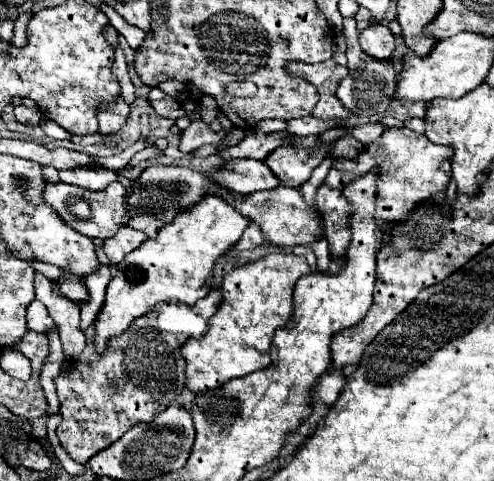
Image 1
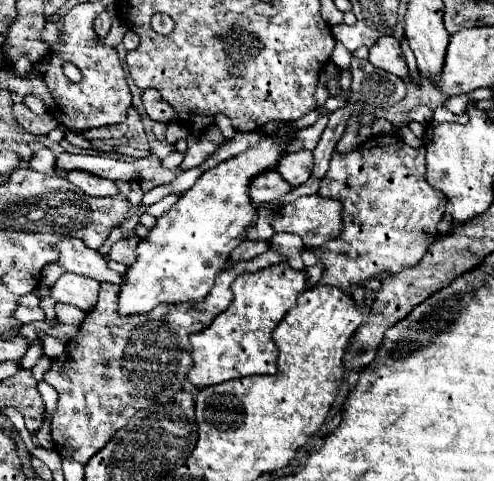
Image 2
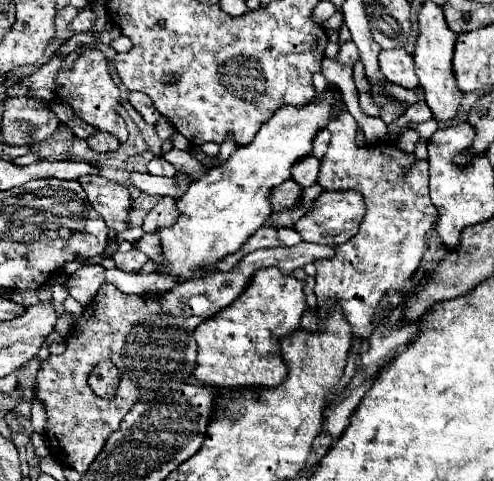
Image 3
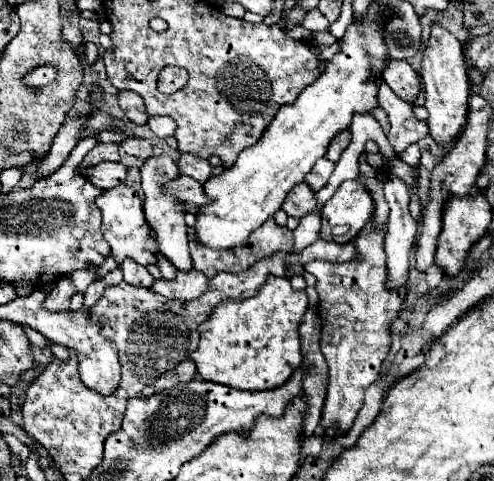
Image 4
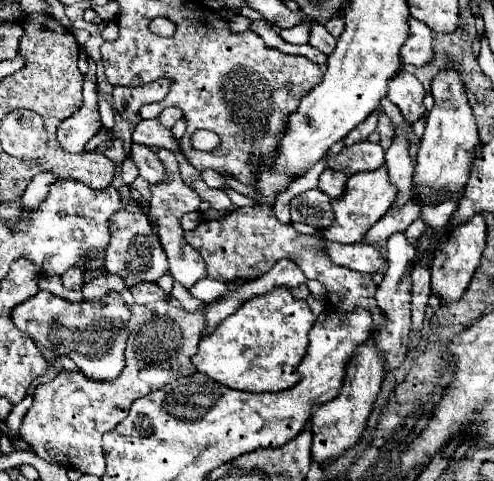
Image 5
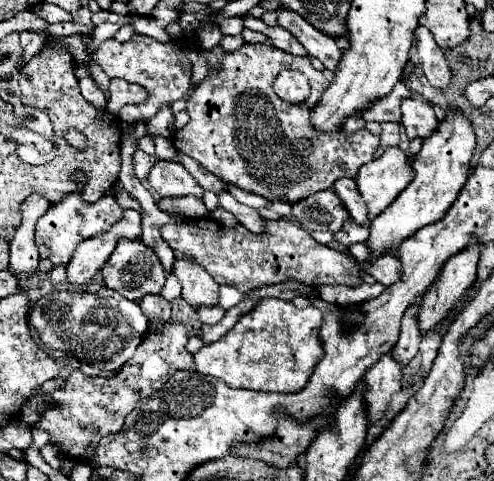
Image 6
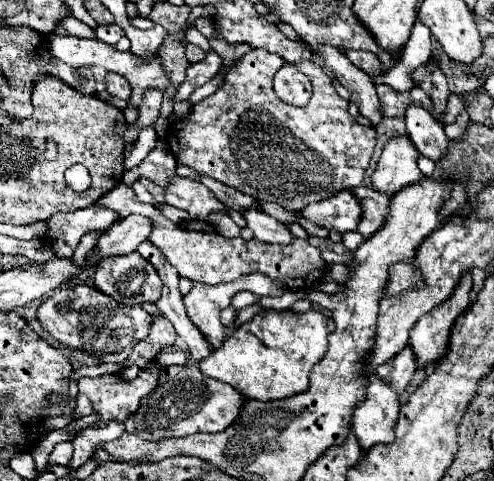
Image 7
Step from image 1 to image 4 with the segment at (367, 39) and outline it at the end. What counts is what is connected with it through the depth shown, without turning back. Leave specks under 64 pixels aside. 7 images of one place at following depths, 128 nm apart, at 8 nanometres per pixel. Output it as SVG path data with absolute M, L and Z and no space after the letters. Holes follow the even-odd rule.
M388 60L388 66L384 68L382 74L384 82L400 96L402 100L408 100L410 104L416 102L422 86L420 86L420 76L412 70L412 66L404 60Z

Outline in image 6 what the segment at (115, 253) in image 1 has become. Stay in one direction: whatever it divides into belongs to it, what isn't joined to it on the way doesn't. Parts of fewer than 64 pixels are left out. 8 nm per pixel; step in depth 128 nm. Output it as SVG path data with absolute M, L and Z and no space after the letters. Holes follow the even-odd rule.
M144 296L140 308L150 318L150 322L156 324L156 328L170 322L170 304L162 296Z

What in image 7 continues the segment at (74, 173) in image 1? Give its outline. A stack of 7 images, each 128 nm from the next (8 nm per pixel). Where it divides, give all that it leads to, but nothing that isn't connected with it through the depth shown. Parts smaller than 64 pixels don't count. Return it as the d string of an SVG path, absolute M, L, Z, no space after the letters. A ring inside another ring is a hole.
M132 252L128 256L110 256L108 260L102 260L98 264L98 268L96 268L94 286L100 292L116 298L116 302L126 304L126 306L144 304L144 302L158 302L160 290L162 290L162 282L160 282L158 272L138 252Z

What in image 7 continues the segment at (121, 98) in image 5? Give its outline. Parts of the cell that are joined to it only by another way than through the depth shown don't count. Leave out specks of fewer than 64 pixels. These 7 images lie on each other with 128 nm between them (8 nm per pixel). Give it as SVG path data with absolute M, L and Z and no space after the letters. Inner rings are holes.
M108 72L106 74L106 86L108 86L108 92L112 96L116 96L116 98L122 98L122 100L128 100L130 98L130 84L120 74Z

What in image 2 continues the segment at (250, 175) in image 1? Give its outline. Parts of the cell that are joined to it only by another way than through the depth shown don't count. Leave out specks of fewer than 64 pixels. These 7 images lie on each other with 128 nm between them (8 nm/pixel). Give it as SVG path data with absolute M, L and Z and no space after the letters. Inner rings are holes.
M264 172L264 174L256 176L250 182L250 186L252 186L250 194L252 194L256 206L278 200L280 196L284 196L286 192L292 190L292 186L288 182L284 182L278 172Z

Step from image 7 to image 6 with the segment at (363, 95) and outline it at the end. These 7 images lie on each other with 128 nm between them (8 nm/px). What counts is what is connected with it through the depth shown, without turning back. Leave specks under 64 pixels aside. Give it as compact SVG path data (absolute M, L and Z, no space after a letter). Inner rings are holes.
M276 10L278 14L278 26L286 28L296 40L308 50L310 56L318 58L328 70L336 70L336 64L340 62L342 50L336 46L332 36L326 36L318 32L314 26L310 26L304 18L300 18L296 12L290 10Z

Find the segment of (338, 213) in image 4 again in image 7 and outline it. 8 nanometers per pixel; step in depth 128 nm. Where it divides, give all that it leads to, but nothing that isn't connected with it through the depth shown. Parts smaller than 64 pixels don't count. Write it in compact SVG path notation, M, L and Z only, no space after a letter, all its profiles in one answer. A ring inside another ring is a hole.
M406 134L396 136L390 142L386 142L378 168L372 176L374 190L396 194L404 186L420 180L422 172L416 164L418 156L420 156L418 148L408 140ZM344 232L344 234L342 234L342 242L344 242L344 246L346 246L350 252L354 252L354 250L364 242L364 238L362 238L358 232Z

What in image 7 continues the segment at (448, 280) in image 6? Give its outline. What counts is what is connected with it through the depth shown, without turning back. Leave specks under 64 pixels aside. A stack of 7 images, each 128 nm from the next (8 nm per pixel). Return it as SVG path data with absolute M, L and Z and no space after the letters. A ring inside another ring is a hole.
M466 274L466 276L460 278L460 284L456 286L456 290L452 292L452 296L450 296L444 304L432 308L428 314L424 314L424 316L414 324L414 328L412 328L412 332L410 332L410 348L412 348L412 352L414 352L414 356L416 356L420 368L434 366L434 364L440 362L442 356L448 352L450 330L452 330L456 318L458 318L460 314L464 314L464 310L470 306L470 290L472 290L472 276Z

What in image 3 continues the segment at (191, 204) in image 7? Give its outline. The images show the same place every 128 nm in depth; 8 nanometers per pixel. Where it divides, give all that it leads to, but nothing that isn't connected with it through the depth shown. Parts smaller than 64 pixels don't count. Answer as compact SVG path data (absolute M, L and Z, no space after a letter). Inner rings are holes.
M86 50L86 56L78 56L74 62L72 72L58 72L56 78L56 94L58 100L70 104L76 114L90 126L110 132L112 136L118 138L118 142L126 142L128 140L128 130L124 120L116 114L116 106L120 104L120 90L118 86L112 82L110 78L110 64L104 58L104 54L100 50Z

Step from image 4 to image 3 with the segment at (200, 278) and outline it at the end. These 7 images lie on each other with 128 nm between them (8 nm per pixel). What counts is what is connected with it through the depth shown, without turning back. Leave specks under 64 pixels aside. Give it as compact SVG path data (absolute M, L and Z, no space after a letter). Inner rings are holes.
M118 268L106 270L106 282L120 288L124 294L144 294L144 292L168 292L172 290L178 280L172 280L164 274L126 274Z

